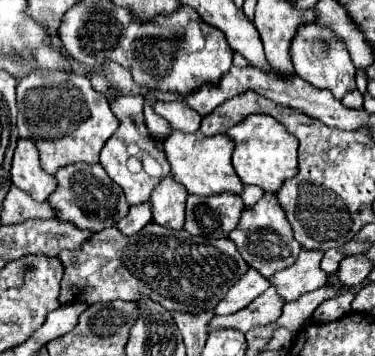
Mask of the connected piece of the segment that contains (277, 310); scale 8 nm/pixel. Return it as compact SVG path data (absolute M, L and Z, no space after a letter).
M270 286L252 304L248 304L248 308L242 308L240 312L228 316L214 316L208 330L212 332L214 328L236 328L246 334L250 328L268 326L276 322L282 314L282 306L284 306L282 296L278 294L276 286Z

